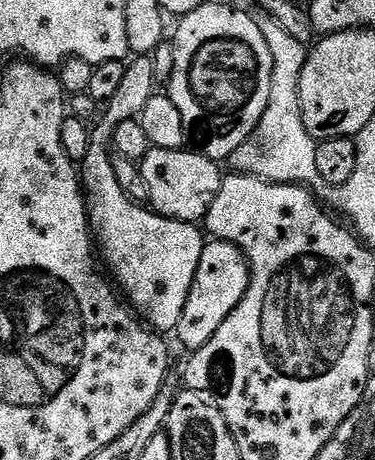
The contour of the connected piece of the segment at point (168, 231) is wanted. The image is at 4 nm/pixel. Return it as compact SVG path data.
M95 131L90 137L88 154L84 154L80 162L80 179L86 198L86 216L90 219L92 239L101 259L103 256L107 266L114 271L113 279L116 284L118 279L117 287L121 289L124 296L126 291L125 299L132 305L133 311L155 333L173 333L180 322L180 314L184 314L184 302L188 302L188 294L196 278L196 266L200 266L200 254L206 249L208 243L207 237L198 224L185 224L167 216L160 216L139 201L130 200L120 186L120 178L116 178L114 161L111 133Z

